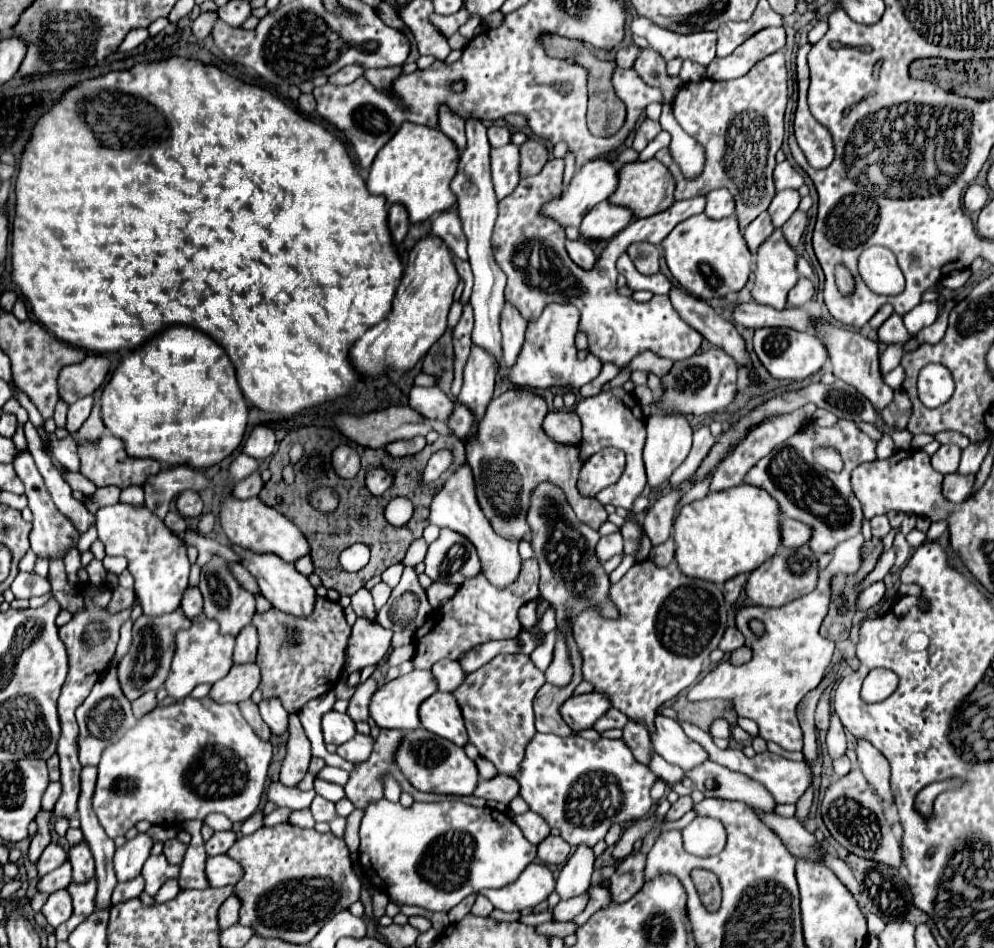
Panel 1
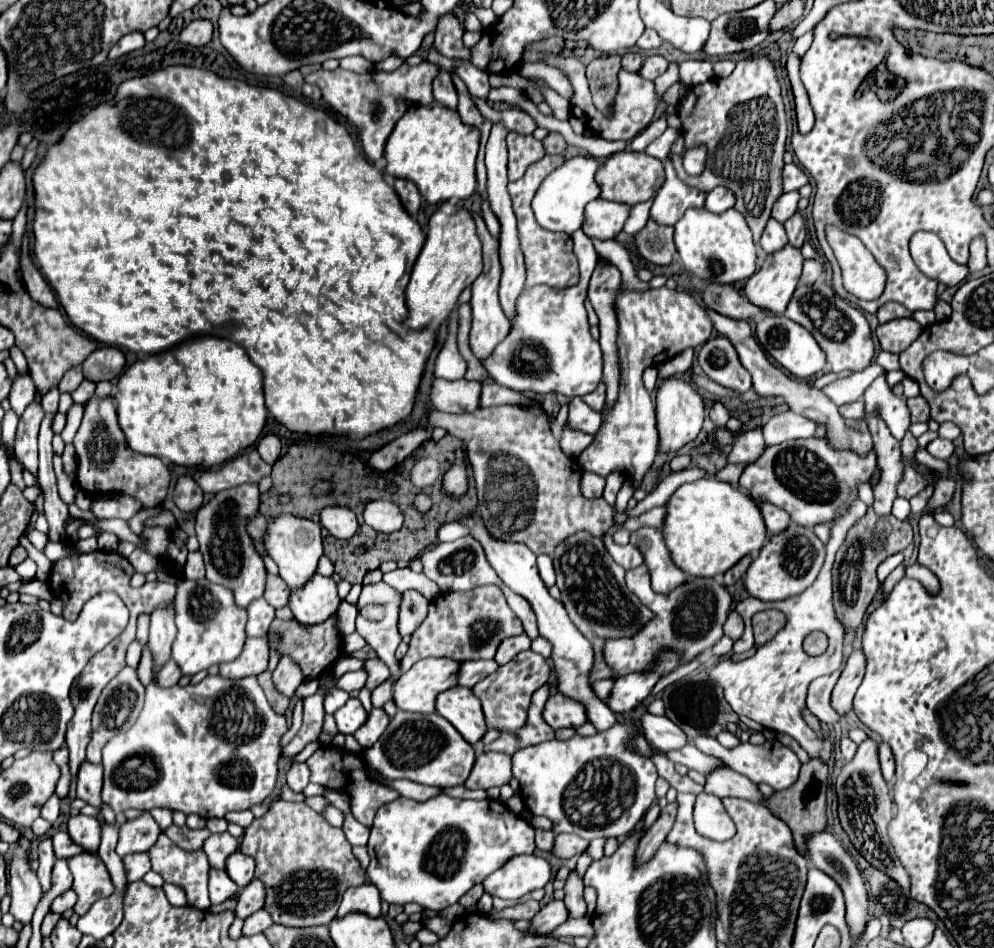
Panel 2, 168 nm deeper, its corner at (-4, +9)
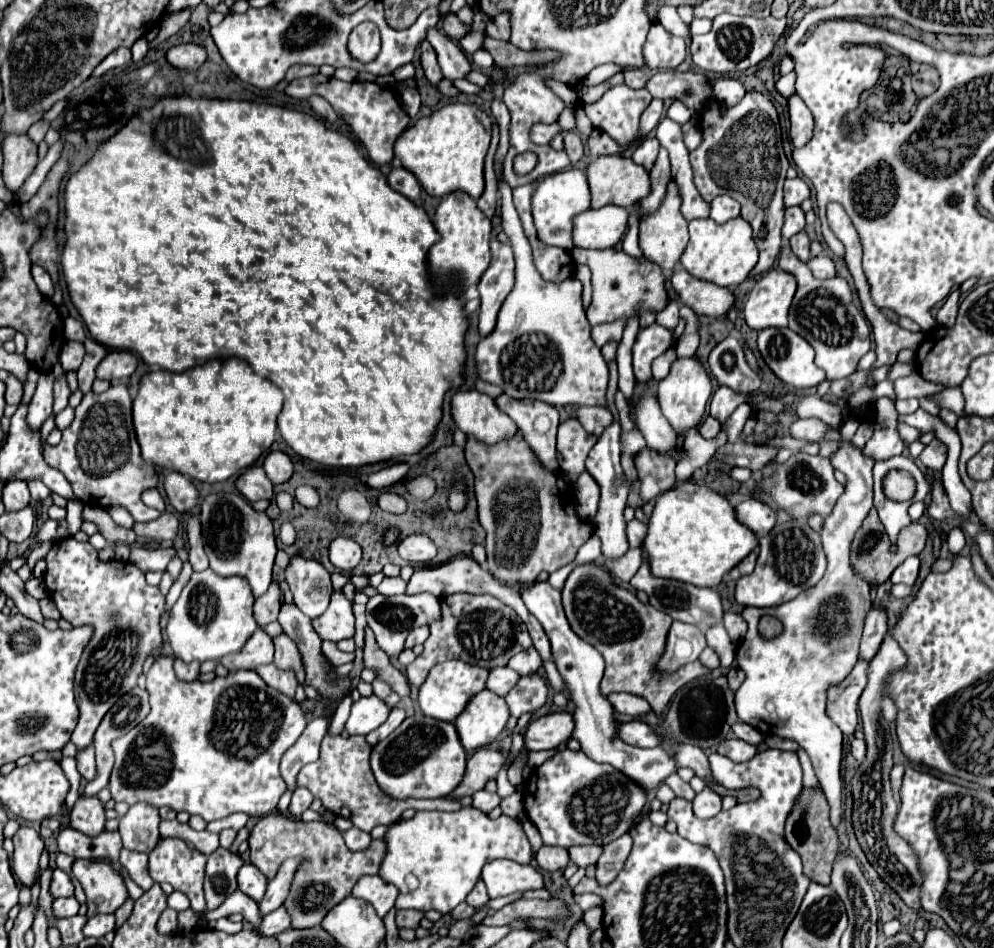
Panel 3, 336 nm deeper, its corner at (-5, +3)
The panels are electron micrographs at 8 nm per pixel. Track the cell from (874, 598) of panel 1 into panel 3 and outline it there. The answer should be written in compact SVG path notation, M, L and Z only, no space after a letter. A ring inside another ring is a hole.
M909 556L901 566L895 568L895 572L891 574L891 582L893 584L907 584L913 586L917 576L919 576L919 566L921 566L921 558L919 556Z

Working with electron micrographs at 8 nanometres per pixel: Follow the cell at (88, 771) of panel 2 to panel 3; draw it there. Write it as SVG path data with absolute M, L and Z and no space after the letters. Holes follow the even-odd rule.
M93 746L79 750L75 760L77 760L77 770L81 772L81 776L85 780L93 780L95 778L95 750L93 750Z

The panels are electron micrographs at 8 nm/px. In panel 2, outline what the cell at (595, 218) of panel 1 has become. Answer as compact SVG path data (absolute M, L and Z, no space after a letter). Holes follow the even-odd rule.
M596 198L586 206L582 230L590 238L616 238L628 218L630 206L620 202L610 202L604 198Z

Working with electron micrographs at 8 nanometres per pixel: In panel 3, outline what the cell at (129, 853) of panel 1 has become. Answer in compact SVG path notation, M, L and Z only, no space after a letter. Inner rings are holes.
M133 804L119 822L123 846L149 854L159 840L159 820L159 810L155 806Z

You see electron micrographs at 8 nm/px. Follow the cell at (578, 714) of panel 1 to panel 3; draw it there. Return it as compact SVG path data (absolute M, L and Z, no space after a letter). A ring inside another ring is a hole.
M567 712L547 714L547 716L533 720L527 726L527 730L523 734L523 744L531 752L553 750L571 736L573 728L575 728L575 722L573 722L571 714L567 714Z

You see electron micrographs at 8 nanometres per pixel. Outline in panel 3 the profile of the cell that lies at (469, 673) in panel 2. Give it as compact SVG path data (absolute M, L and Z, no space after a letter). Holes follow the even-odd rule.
M507 666L493 668L489 674L489 680L487 680L487 688L499 696L505 696L519 682L519 678L521 678L521 674L517 674L515 670L509 670Z

